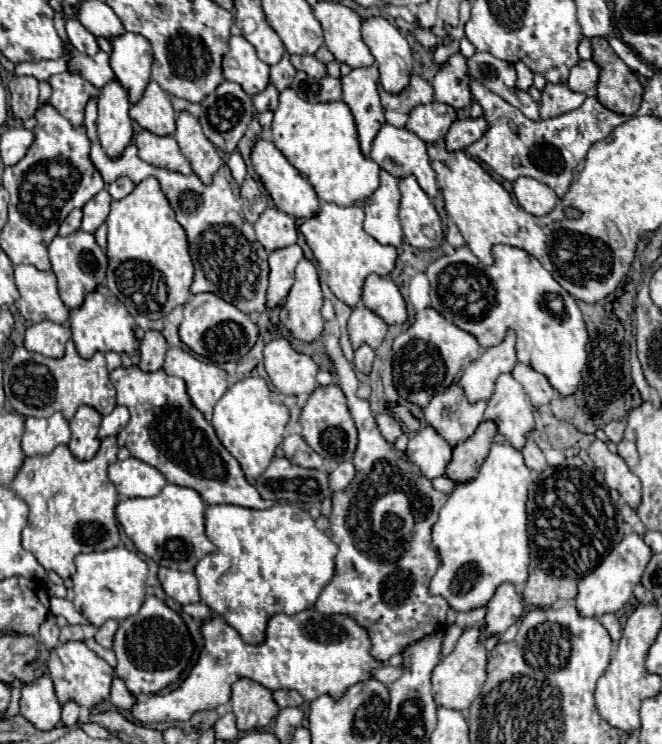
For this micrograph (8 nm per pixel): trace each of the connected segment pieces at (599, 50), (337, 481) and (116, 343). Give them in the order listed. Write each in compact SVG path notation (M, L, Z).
M604 37L592 39L592 49L592 61L600 67L596 99L614 113L634 115L644 93L638 75L612 51Z
M340 463L332 473L330 473L330 487L332 491L342 491L344 487L348 487L348 483L352 483L356 471L352 463Z
M100 285L92 293L88 293L80 309L70 311L70 325L72 325L72 341L84 359L90 359L96 351L100 353L116 351L120 355L138 353L140 339L136 337L136 321L128 313L128 309L118 301L118 297L108 291L106 285Z

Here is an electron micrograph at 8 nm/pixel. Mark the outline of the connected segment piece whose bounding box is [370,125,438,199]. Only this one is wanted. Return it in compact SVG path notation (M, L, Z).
M384 125L374 143L372 143L372 151L370 151L370 157L384 169L388 171L392 177L400 179L400 177L408 177L408 175L414 175L420 183L420 187L426 191L426 195L430 199L436 197L438 193L438 185L436 185L436 173L430 165L430 157L428 157L428 149L426 149L426 143L414 135L412 131L408 129L398 129L398 127L392 127L392 125Z

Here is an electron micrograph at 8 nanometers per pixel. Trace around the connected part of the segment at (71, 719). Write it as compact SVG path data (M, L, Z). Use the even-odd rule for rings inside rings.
M74 701L66 703L66 705L62 707L62 719L60 719L60 725L64 725L64 727L76 725L76 721L78 721L78 709L80 709L80 707L78 707Z

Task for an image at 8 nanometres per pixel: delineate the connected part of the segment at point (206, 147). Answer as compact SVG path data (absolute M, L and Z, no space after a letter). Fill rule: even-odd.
M180 113L176 125L178 129L174 139L188 157L192 171L200 177L202 183L212 183L212 175L216 175L224 165L218 149L208 141L208 137L202 133L200 121L190 113Z

